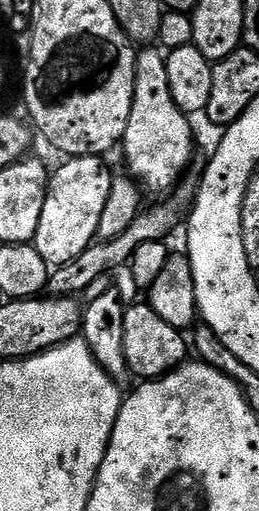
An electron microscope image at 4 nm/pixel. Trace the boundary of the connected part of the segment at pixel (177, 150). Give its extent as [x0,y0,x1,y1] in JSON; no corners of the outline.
[123,45,193,195]

